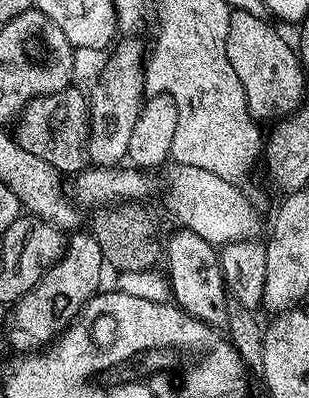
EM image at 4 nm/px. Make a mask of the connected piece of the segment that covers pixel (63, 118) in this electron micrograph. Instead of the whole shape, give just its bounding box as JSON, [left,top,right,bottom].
[16,86,90,174]

